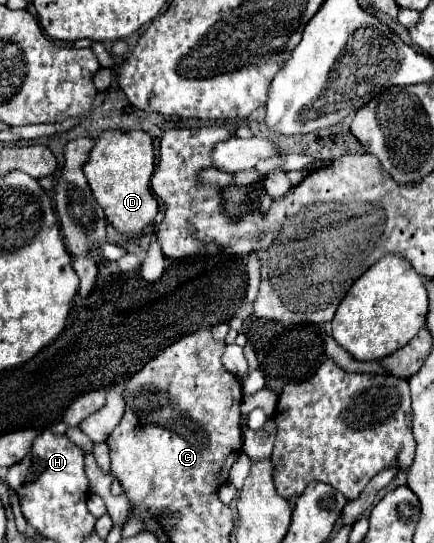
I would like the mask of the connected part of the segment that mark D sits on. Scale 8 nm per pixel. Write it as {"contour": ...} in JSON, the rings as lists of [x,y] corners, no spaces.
{"contour":[[[104,131],[84,165],[84,175],[88,185],[106,213],[106,219],[122,235],[138,235],[146,231],[156,213],[160,211],[158,199],[150,189],[150,179],[154,173],[154,147],[152,137],[144,131]]]}

